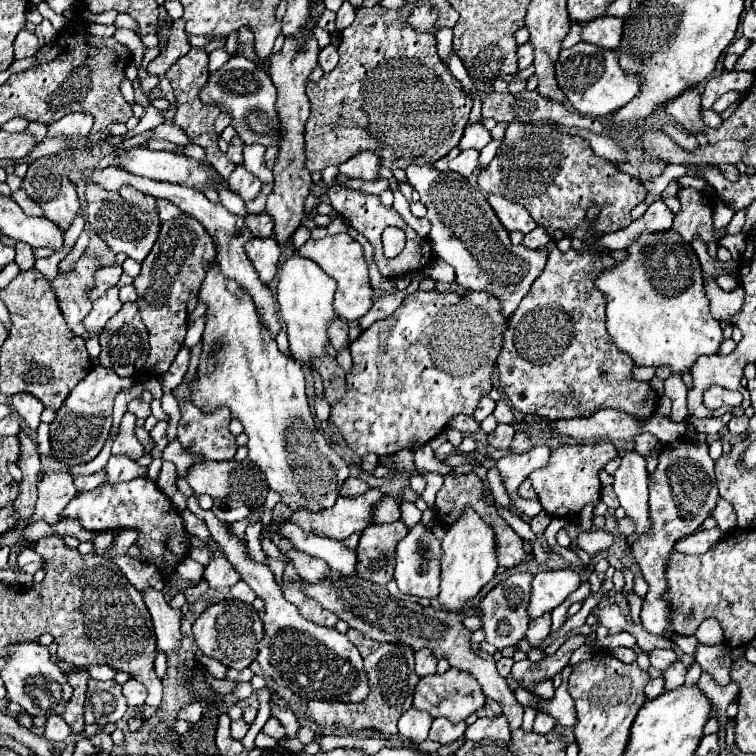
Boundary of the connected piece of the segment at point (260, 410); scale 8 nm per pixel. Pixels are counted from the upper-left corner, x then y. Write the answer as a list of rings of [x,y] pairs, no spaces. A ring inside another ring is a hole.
[[[217,261],[209,265],[197,299],[207,305],[207,315],[201,339],[203,349],[199,357],[197,377],[189,385],[189,401],[203,413],[227,407],[231,415],[243,423],[245,435],[249,437],[249,459],[255,461],[263,473],[267,473],[269,487],[281,493],[281,501],[293,511],[319,511],[323,507],[331,507],[339,497],[343,481],[349,477],[350,468],[338,453],[335,453],[325,434],[316,429],[314,416],[305,395],[305,375],[301,371],[301,363],[279,351],[271,331],[267,331],[263,319],[259,319],[251,295],[247,295],[243,287],[235,285],[233,279],[221,275]]]

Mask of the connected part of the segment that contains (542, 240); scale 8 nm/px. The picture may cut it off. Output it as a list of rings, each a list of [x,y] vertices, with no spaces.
[[[535,227],[531,233],[527,233],[523,237],[523,245],[527,245],[529,249],[541,249],[551,241],[551,237],[547,235],[547,231],[543,227]]]

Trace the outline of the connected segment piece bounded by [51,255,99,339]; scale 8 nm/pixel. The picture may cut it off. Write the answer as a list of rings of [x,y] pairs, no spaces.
[[[83,255],[77,263],[77,267],[71,273],[61,273],[51,285],[57,293],[61,313],[65,317],[65,323],[69,329],[79,335],[87,337],[87,331],[83,329],[81,321],[91,311],[91,301],[87,301],[87,289],[95,285],[93,273],[99,269],[99,259]]]

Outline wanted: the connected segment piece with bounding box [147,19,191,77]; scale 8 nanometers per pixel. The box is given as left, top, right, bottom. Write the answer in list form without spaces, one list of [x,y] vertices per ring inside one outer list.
[[[177,19],[177,21],[173,21],[171,37],[169,37],[167,47],[149,63],[147,71],[151,75],[159,75],[161,77],[179,57],[189,53],[189,49],[191,49],[191,45],[189,45],[189,37],[185,33],[185,23],[183,23],[183,19]]]

